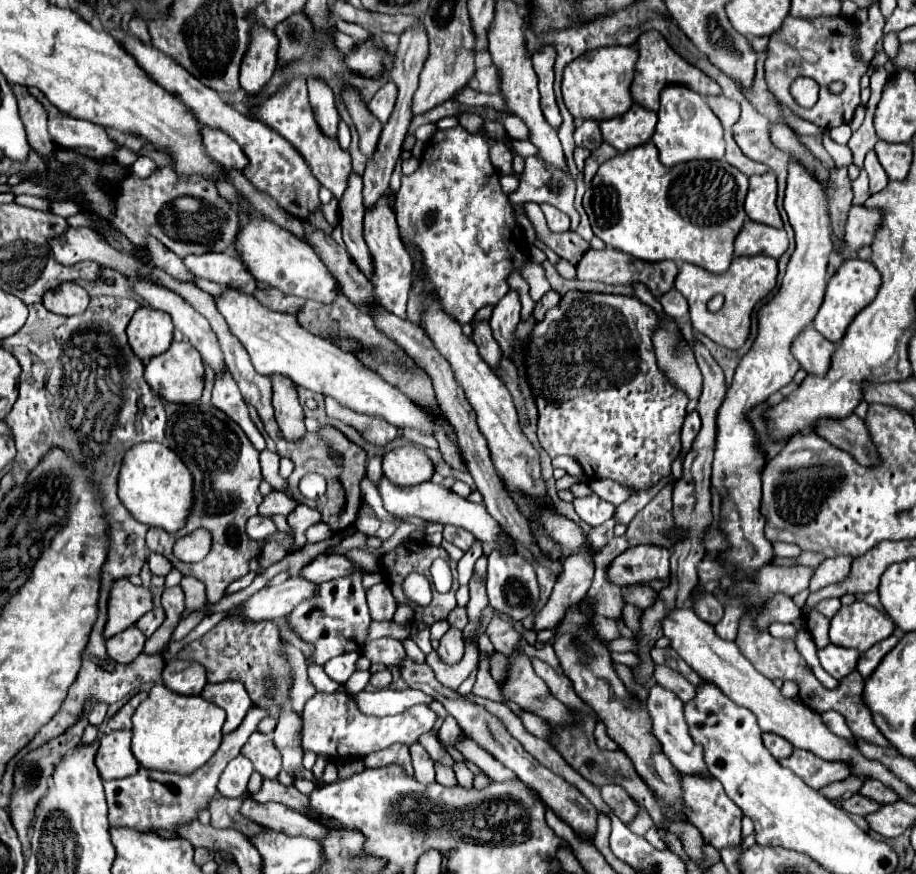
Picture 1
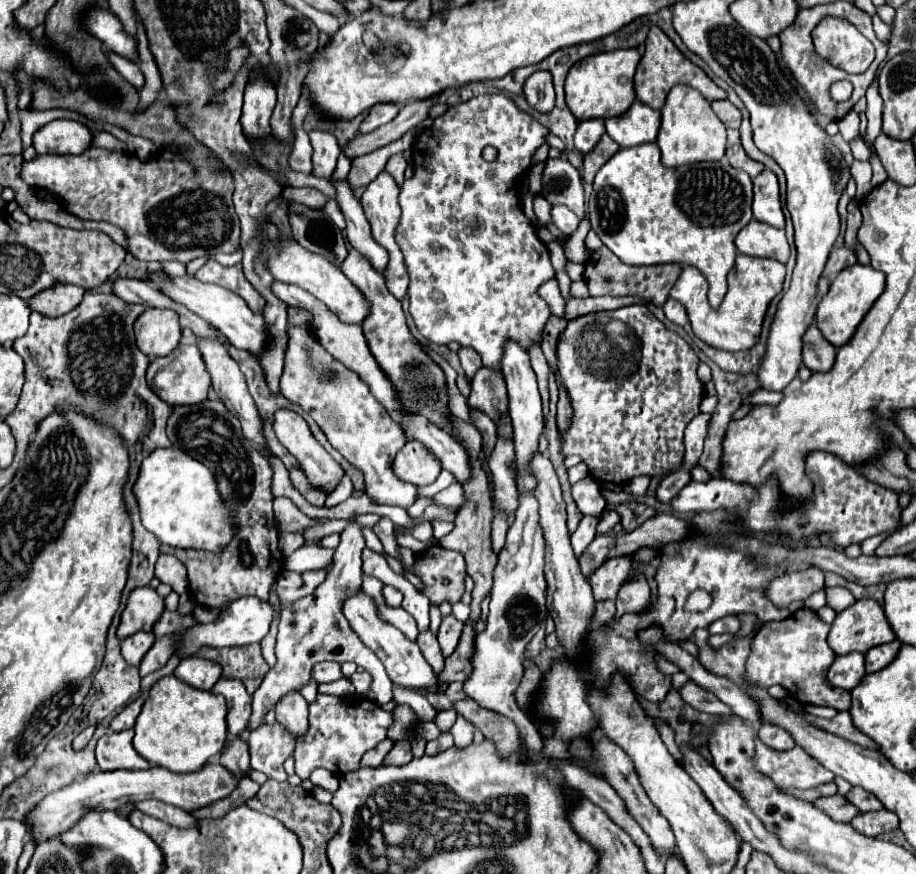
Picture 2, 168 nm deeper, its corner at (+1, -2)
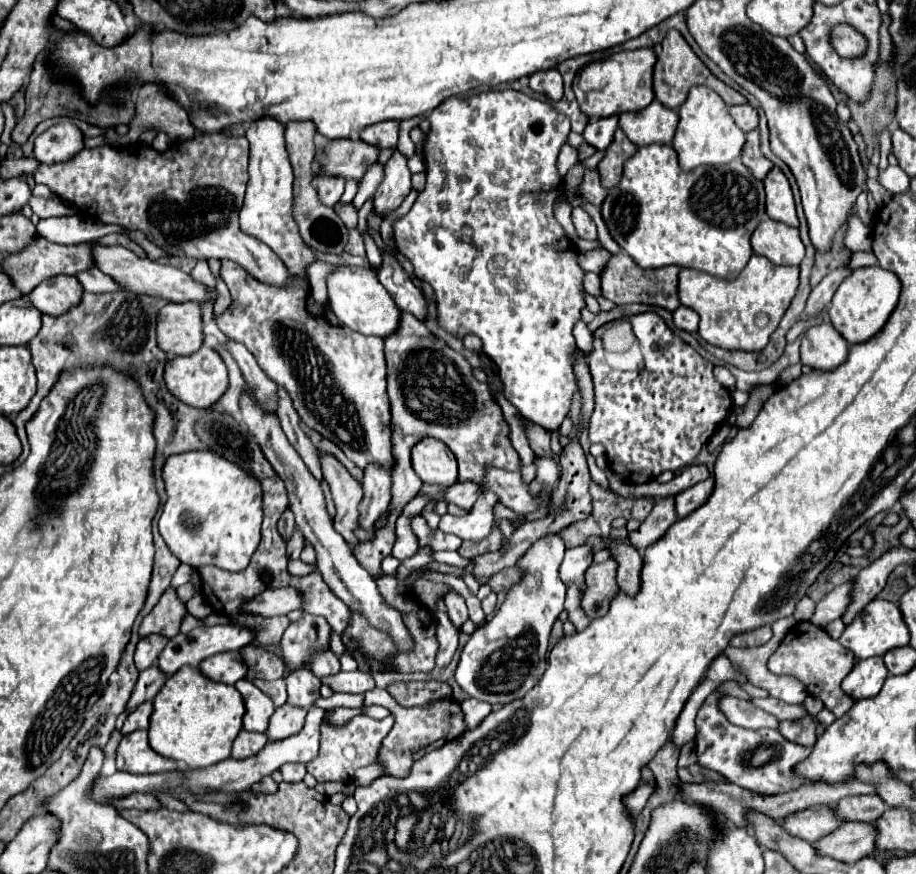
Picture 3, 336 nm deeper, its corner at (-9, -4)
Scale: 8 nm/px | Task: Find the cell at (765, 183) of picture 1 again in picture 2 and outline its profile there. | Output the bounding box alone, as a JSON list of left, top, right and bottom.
[754,170,784,228]

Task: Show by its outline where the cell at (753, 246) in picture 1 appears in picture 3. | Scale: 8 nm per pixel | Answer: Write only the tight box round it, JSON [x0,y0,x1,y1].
[752,220,804,266]

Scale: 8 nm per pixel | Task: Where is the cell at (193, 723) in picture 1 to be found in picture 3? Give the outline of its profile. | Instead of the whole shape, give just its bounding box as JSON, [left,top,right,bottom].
[148,666,244,768]

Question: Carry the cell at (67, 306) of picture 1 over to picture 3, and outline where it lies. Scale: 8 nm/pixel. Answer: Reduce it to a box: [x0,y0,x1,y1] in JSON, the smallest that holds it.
[28,276,84,316]

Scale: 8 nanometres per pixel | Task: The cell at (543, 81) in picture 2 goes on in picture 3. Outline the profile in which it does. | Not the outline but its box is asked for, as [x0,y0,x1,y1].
[530,68,562,102]

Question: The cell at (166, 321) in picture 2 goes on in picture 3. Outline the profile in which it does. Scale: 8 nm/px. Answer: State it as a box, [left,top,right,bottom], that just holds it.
[156,302,202,356]

